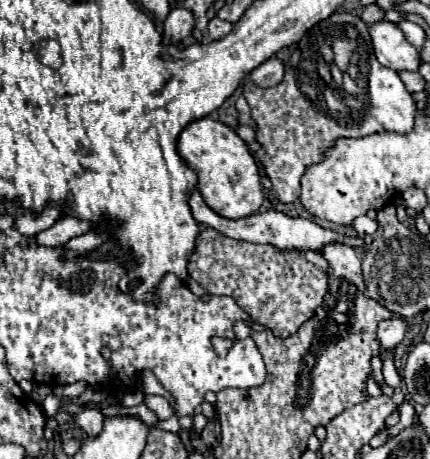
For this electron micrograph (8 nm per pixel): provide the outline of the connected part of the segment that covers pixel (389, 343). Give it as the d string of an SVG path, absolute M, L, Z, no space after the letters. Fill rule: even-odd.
M394 317L394 319L388 319L388 321L380 321L376 335L378 335L378 341L380 341L382 349L392 351L392 349L396 349L402 343L404 333L406 333L404 319Z

